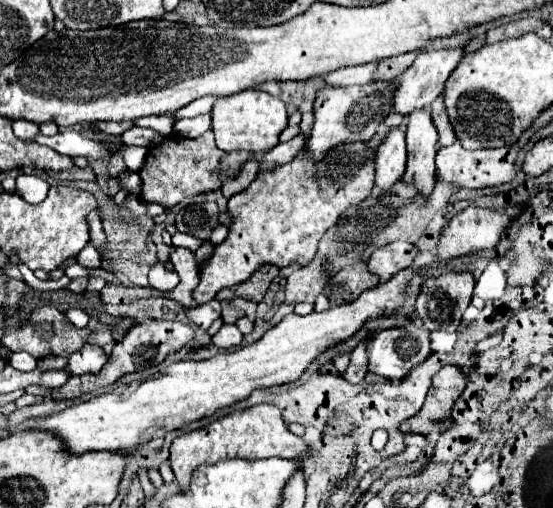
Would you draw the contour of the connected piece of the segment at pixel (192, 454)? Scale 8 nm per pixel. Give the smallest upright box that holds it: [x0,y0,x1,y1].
[169,404,311,490]

